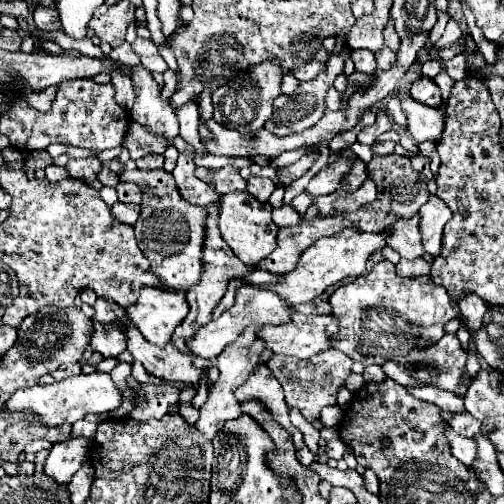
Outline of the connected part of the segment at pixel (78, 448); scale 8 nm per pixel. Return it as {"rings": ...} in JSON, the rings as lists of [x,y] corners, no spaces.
{"rings":[[[68,437],[66,441],[54,443],[44,465],[44,473],[56,479],[58,483],[70,483],[70,477],[88,461],[90,439],[86,437]]]}

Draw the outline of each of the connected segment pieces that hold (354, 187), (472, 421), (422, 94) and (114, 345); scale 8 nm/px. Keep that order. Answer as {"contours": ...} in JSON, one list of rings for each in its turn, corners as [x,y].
{"contours":[[[[356,159],[354,165],[352,165],[352,171],[350,175],[342,181],[342,189],[344,191],[358,191],[358,187],[364,183],[364,179],[368,177],[368,171],[366,171],[366,163]]],[[[456,413],[456,415],[450,419],[450,427],[452,427],[456,433],[464,435],[464,437],[476,437],[476,435],[482,433],[482,431],[480,431],[480,421],[478,421],[476,417],[468,415],[468,413],[464,413],[464,415]]],[[[416,79],[412,83],[412,89],[410,89],[410,95],[414,101],[418,103],[424,103],[428,107],[440,107],[442,105],[442,97],[440,97],[440,89],[438,85],[432,81],[432,79]]],[[[92,319],[92,341],[90,341],[90,345],[94,351],[102,353],[104,357],[118,357],[122,351],[126,351],[124,331],[120,331],[120,327],[96,323],[96,319]]]]}

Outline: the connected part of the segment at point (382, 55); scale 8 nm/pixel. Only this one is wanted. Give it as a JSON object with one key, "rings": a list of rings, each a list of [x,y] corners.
{"rings":[[[382,47],[380,53],[376,53],[376,63],[380,71],[388,71],[388,67],[392,67],[392,63],[396,63],[396,53],[390,51],[388,47]]]}

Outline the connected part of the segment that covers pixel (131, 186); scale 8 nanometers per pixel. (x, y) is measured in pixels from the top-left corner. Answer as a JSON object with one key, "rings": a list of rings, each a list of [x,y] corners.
{"rings":[[[128,181],[118,183],[116,191],[118,191],[118,199],[120,201],[124,201],[124,203],[138,203],[140,205],[142,195],[140,195],[140,187],[136,187],[136,183],[128,183]]]}

